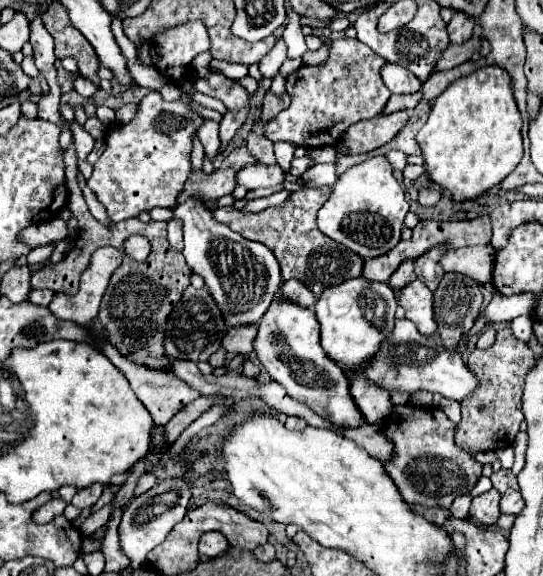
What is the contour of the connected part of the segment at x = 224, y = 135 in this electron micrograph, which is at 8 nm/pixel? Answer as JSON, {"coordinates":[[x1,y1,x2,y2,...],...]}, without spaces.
{"coordinates":[[216,69,210,71,206,77,196,79,190,95,194,91,216,97,226,105,226,113,224,113,224,119,220,123,220,139,222,139,222,151,224,151,228,141,236,135,236,131,242,127,242,123,248,117,250,95,238,83,238,79,230,79,222,71,216,71]]}

